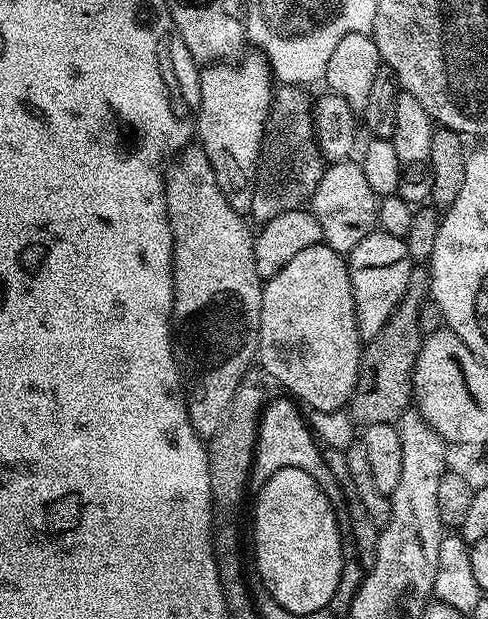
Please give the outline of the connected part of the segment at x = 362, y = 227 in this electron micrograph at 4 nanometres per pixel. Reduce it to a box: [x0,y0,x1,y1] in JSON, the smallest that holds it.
[308,158,379,253]

